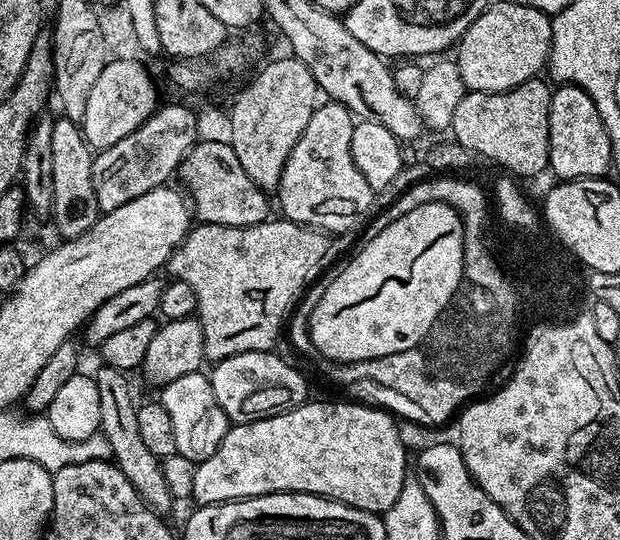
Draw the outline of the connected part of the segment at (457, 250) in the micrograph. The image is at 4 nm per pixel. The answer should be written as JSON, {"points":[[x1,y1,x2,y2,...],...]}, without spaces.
{"points":[[441,202,422,204,414,212,376,231,374,240,364,242,361,250,337,272,332,283,320,294,316,307,312,310,312,319,306,323,312,345,328,357,329,363,345,363,374,360,375,357,405,350,412,346,433,314,440,310,445,299,452,294,456,278,460,278,460,255,464,253,464,225,460,214,454,207]]}

